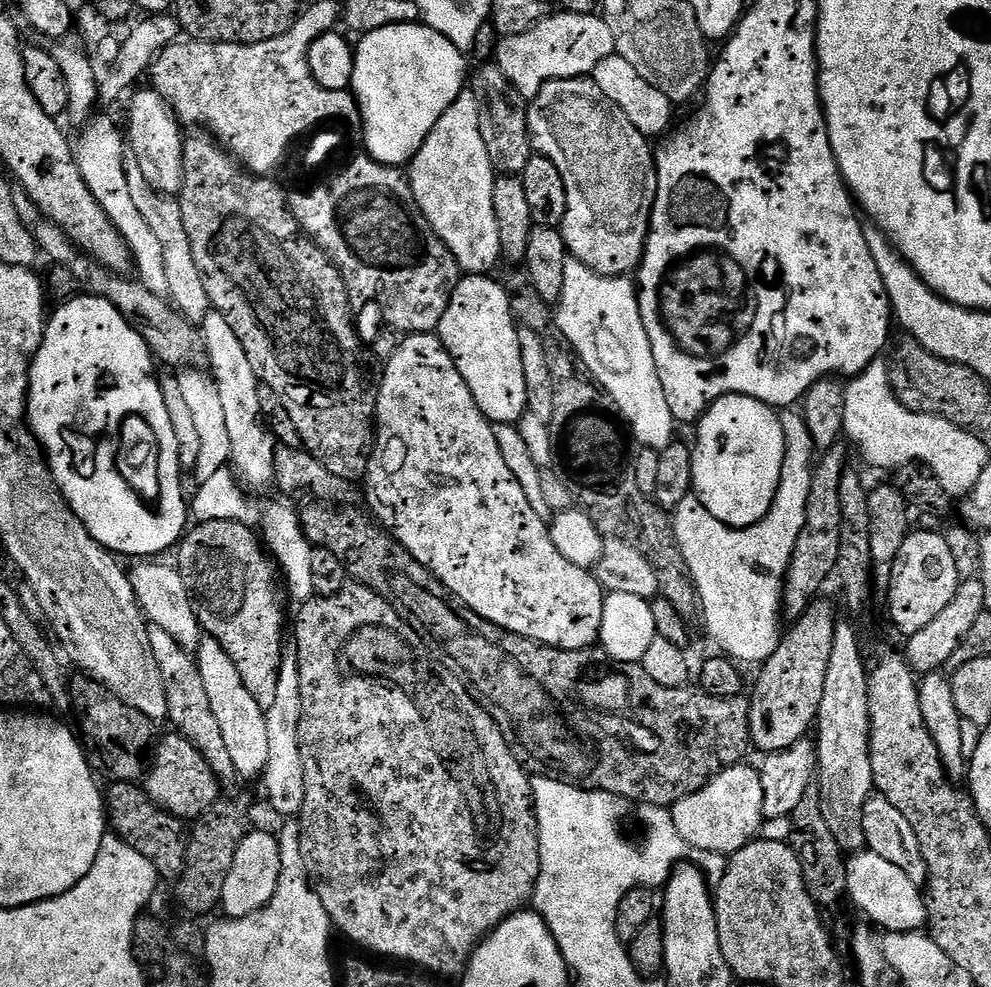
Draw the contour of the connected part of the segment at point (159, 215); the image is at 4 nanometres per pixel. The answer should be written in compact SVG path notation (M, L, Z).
M131 154L124 157L124 173L126 174L126 186L130 186L130 198L138 214L142 214L146 226L154 230L162 246L162 262L166 266L166 286L171 303L191 324L203 325L204 319L208 317L210 305L204 285L204 276L198 274L198 266L194 266L194 250L190 250L190 237L186 235L186 226L182 223L179 199L154 190L154 187L146 182L145 175L138 166L138 158Z

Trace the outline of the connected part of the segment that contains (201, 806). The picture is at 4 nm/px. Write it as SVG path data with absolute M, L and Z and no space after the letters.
M171 735L159 737L154 749L154 759L142 787L148 797L171 816L177 816L185 822L195 822L202 814L206 814L206 810L210 810L210 806L214 806L217 800L221 799L222 785L216 779L214 770L210 770L206 758L202 758L200 751L185 736Z

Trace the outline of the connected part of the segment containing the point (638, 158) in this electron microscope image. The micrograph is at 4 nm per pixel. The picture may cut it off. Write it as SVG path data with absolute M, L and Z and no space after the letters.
M575 76L565 80L551 80L528 105L528 133L532 135L532 151L545 156L562 174L566 186L566 214L560 224L560 233L568 247L571 259L580 260L590 270L603 276L628 276L640 267L648 237L650 218L658 194L656 158L649 137L643 136L598 90L591 78Z

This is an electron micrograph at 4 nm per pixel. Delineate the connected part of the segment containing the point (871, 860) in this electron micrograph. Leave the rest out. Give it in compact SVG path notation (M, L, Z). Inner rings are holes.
M861 850L847 861L848 866L848 890L846 893L849 901L856 903L856 908L860 912L865 912L869 916L873 925L882 924L888 932L918 932L928 924L928 906L925 893L921 885L910 880L909 875L894 866L891 862L886 862L885 858L880 858L878 854L869 850Z

